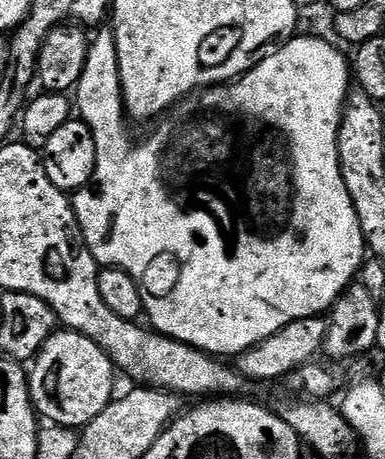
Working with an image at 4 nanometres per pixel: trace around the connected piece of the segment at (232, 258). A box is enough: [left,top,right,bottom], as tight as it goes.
[73,30,368,358]

